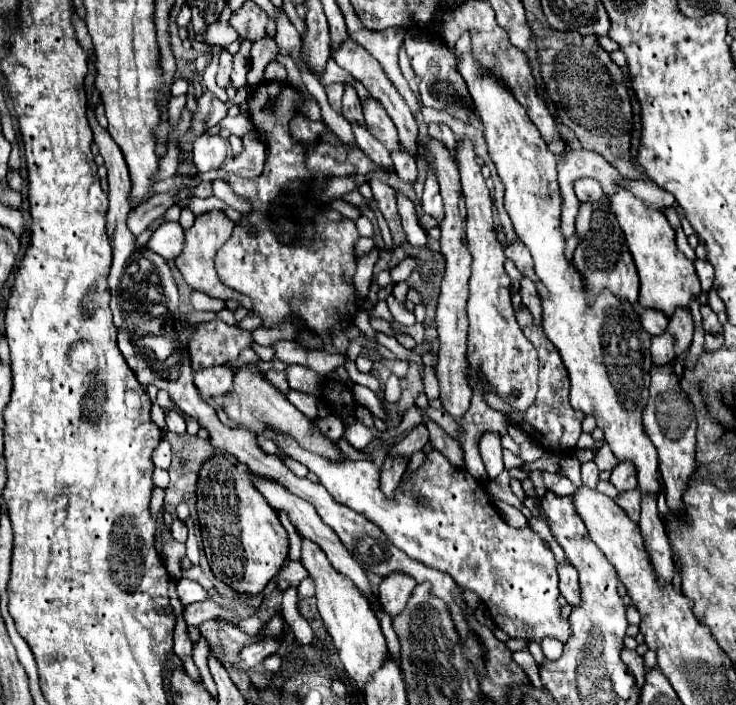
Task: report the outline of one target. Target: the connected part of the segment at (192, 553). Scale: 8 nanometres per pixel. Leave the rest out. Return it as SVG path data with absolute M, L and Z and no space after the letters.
M189 516L189 518L185 522L188 528L187 557L189 557L191 565L199 565L200 548L198 545L197 538L195 536L195 529L193 522L194 519L191 516Z

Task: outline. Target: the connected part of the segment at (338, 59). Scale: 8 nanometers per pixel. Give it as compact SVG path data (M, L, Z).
M351 37L341 45L341 49L333 51L333 59L335 59L335 63L337 63L339 67L343 67L343 69L349 71L357 81L361 81L361 83L369 89L369 93L385 107L387 115L393 119L393 123L395 123L395 127L397 127L397 131L399 131L399 139L401 139L403 147L417 159L419 155L417 155L417 123L415 123L415 117L411 115L407 103L401 99L399 91L393 87L393 83L391 83L389 77L385 75L383 67L377 63L377 59L373 59L373 57L371 57L361 45L357 45Z

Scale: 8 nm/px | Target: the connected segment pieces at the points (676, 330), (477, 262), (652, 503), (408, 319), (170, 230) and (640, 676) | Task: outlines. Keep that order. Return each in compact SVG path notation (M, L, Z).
M677 309L675 315L669 319L667 331L673 335L673 339L677 339L677 357L675 357L675 361L677 361L681 357L681 353L685 353L689 349L691 339L693 339L693 319L691 319L689 311Z
M461 141L457 149L459 173L463 195L467 201L467 243L473 255L473 273L469 279L469 341L467 341L467 359L469 371L475 375L477 365L483 371L483 385L495 387L495 391L515 409L525 411L537 395L537 373L539 357L537 349L529 343L523 331L517 325L515 311L511 305L511 279L505 273L505 249L497 239L493 225L493 201L491 193L481 175L481 167L475 163L473 143Z
M643 495L639 527L641 527L643 539L645 539L645 547L659 573L659 581L669 583L673 579L673 553L669 547L665 527L657 515L657 497L655 495Z
M391 293L387 297L387 305L389 305L389 309L391 309L397 323L401 323L401 325L413 325L415 323L415 315L405 309L405 305L401 305Z
M163 223L155 233L153 239L149 241L149 249L163 255L165 261L173 263L175 255L183 251L185 243L185 231L179 223Z
M625 649L621 651L621 661L629 667L629 671L635 675L637 679L637 687L643 687L643 681L645 681L645 665L643 665L643 657L637 653L637 651L631 651L631 649Z

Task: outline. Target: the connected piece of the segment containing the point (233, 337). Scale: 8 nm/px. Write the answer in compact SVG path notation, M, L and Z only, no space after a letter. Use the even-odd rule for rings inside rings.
M207 321L195 327L189 341L189 359L193 363L193 371L197 371L197 367L215 367L235 361L247 347L251 347L249 331L229 327L223 321Z

